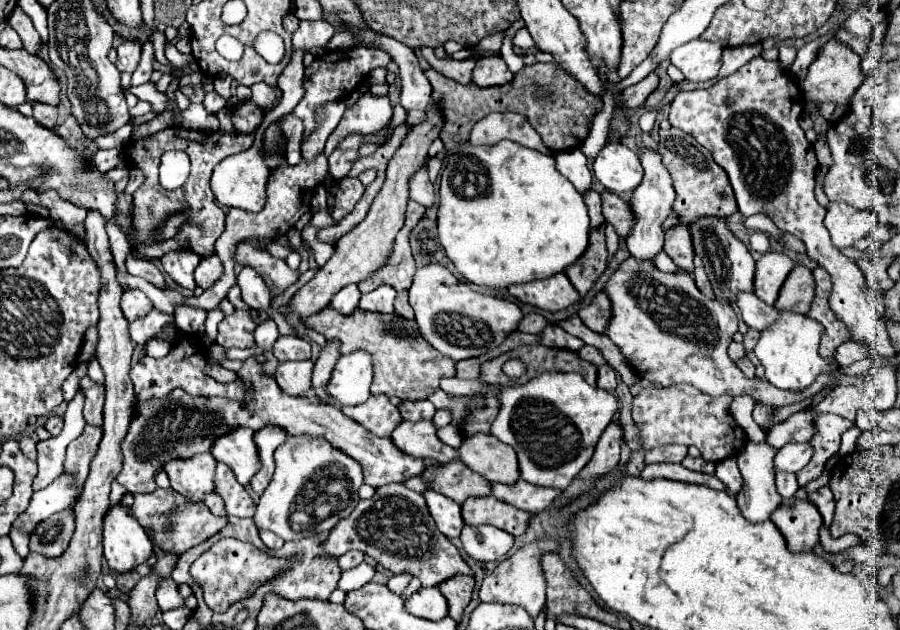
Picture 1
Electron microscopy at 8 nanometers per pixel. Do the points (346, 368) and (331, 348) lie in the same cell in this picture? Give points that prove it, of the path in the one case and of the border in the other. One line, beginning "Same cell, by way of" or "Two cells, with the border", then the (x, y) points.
Two cells, with the border (333, 405), (332, 397), (328, 392), (328, 384), (335, 370), (335, 365), (342, 355)

